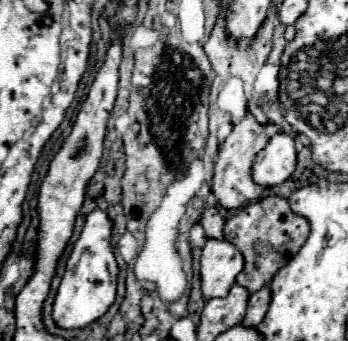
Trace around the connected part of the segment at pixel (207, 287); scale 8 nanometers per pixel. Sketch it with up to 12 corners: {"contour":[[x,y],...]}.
{"contour":[[209,238],[201,252],[205,300],[227,296],[241,252]]}

